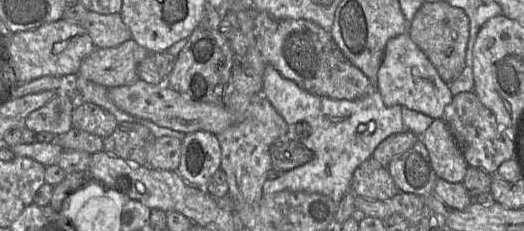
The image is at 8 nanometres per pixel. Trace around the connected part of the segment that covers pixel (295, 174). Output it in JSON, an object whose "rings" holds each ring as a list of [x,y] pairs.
{"rings":[[[269,64],[263,73],[262,94],[290,127],[297,122],[309,124],[310,134],[304,144],[314,152],[308,163],[284,172],[275,180],[266,180],[262,187],[263,195],[282,190],[305,191],[323,194],[339,204],[350,190],[354,170],[372,156],[375,148],[384,139],[403,131],[421,136],[434,120],[404,106],[386,106],[377,89],[356,100],[332,99],[311,94],[298,87],[295,82],[284,78]]]}

